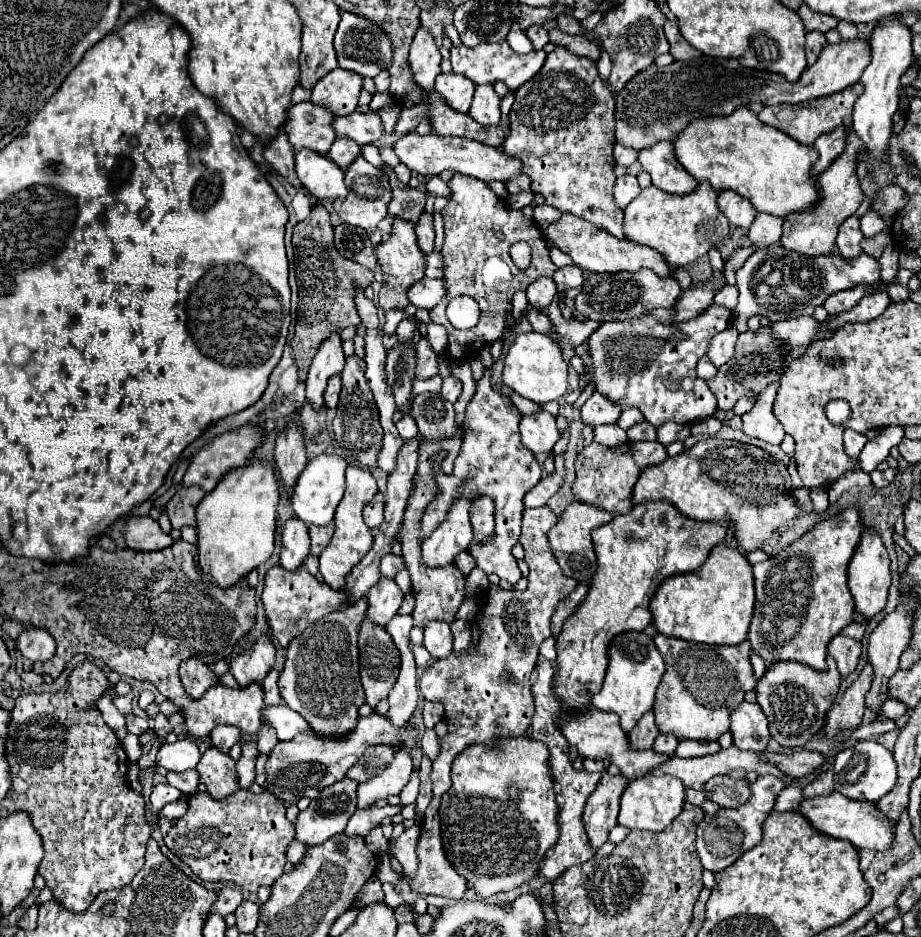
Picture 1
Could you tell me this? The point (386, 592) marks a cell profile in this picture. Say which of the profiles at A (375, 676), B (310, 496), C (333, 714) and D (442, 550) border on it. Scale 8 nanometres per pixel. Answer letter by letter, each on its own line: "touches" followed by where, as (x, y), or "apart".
A: touches (374, 622)
B: apart
C: touches (366, 607)
D: apart

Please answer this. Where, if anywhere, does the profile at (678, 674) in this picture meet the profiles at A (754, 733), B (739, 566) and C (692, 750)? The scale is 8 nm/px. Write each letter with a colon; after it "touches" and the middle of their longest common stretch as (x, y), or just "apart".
A: touches (731, 713)
B: touches (700, 642)
C: touches (698, 740)

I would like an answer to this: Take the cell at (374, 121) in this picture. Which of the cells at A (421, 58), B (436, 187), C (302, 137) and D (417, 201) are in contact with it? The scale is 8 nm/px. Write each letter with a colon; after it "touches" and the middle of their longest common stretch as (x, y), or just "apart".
A: apart
B: apart
C: touches (332, 128)
D: apart

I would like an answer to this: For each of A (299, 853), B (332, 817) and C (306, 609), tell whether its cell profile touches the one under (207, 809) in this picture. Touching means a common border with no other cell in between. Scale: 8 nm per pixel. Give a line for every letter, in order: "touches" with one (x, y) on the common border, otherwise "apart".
A: touches (287, 849)
B: touches (293, 829)
C: apart

